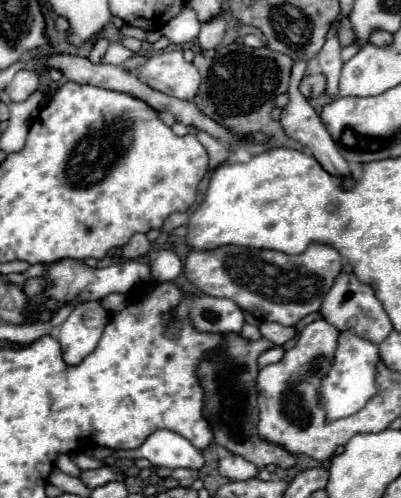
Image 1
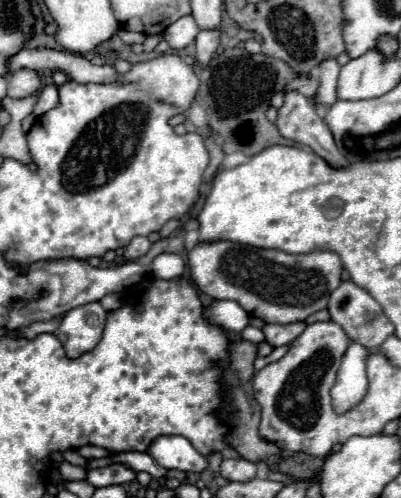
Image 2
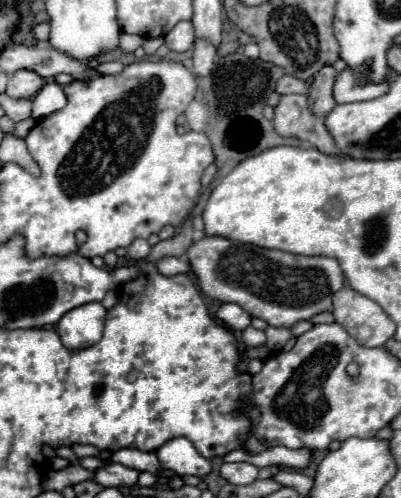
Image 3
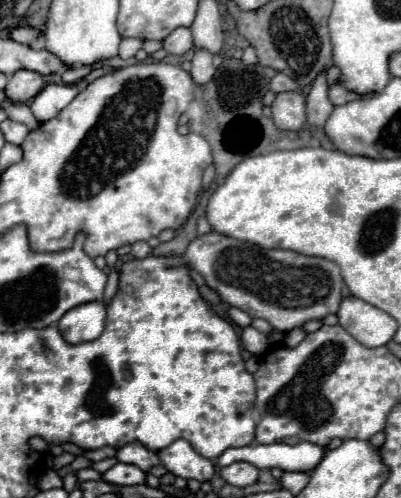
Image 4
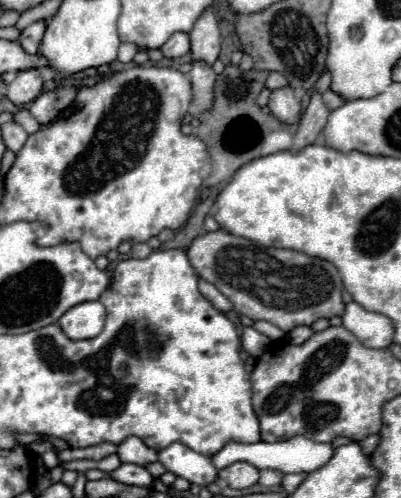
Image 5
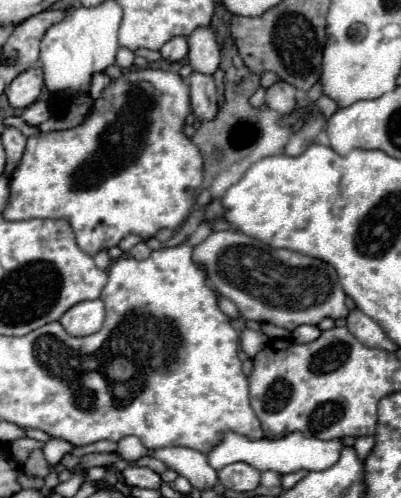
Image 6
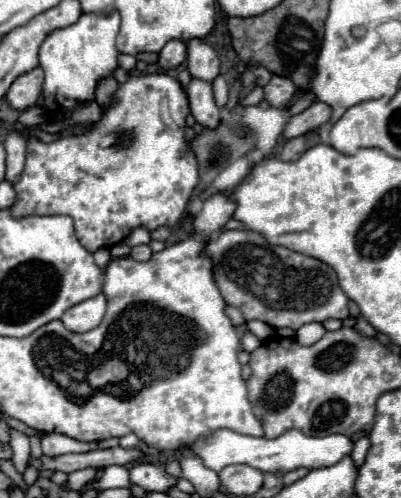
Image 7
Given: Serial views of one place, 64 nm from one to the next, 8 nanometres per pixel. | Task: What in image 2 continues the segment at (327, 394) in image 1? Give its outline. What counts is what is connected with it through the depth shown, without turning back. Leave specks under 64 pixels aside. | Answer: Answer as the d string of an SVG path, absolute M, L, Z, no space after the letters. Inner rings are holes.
M350 342L348 350L342 356L342 364L336 372L336 384L332 386L332 406L336 414L344 414L360 400L364 400L368 392L368 374L366 374L366 358L370 350L358 342Z

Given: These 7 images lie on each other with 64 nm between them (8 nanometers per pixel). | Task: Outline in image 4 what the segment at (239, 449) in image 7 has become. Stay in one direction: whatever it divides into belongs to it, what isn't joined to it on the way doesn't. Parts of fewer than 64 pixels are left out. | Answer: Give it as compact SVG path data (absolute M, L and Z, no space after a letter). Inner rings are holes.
M300 442L296 446L290 444L252 444L242 448L228 448L216 462L220 466L228 466L234 462L250 462L260 470L280 468L284 472L306 472L316 468L316 464L324 458L324 448Z

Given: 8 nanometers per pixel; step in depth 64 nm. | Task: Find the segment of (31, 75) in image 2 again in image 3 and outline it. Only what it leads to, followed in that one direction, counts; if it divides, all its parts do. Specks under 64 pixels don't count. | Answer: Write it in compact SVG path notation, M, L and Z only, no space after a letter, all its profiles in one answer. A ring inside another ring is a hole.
M18 70L10 76L6 94L10 98L34 98L42 86L44 86L44 80L36 76L36 72Z

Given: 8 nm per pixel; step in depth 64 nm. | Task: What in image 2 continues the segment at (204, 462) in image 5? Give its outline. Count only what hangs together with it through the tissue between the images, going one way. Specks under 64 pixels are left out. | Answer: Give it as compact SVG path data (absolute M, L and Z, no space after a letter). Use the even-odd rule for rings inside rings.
M158 436L146 448L146 454L168 470L176 468L182 472L200 474L208 466L206 458L196 452L196 448L184 436Z

